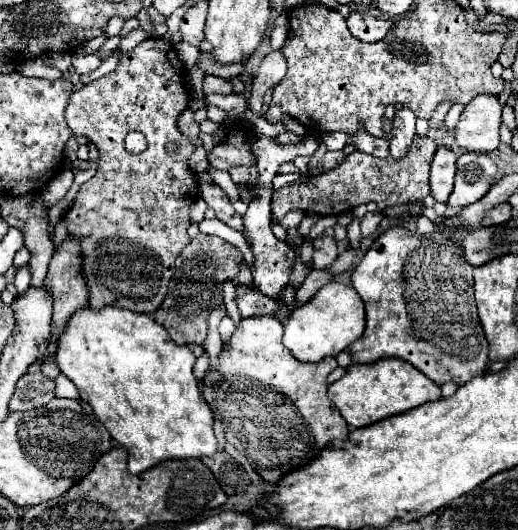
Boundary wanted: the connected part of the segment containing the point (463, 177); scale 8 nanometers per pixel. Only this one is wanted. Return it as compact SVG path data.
M464 153L458 157L456 183L448 199L452 207L466 207L486 195L496 183L496 163L486 153Z

